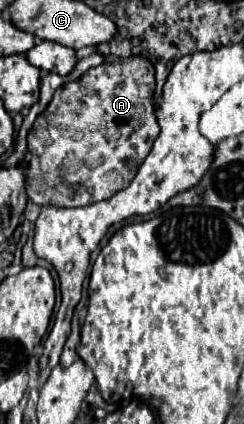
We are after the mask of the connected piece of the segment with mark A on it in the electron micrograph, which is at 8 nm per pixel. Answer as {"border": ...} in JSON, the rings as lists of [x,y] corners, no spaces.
{"border":[[[143,55],[127,57],[121,61],[105,61],[99,67],[85,71],[77,81],[59,87],[47,105],[47,109],[35,119],[33,129],[27,135],[27,173],[25,191],[37,205],[53,207],[85,207],[95,201],[113,197],[119,189],[125,189],[135,177],[139,165],[151,151],[159,125],[155,121],[153,107],[155,69]]]}

